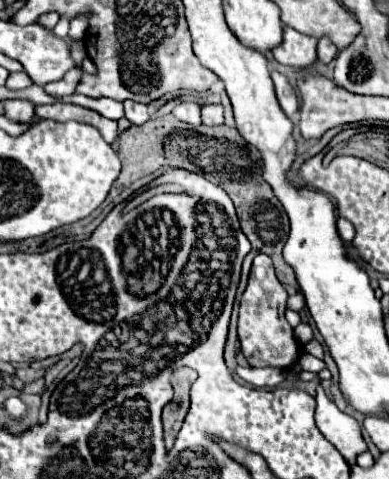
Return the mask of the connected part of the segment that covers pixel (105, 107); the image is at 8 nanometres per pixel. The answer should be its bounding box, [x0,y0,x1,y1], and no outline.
[63,95,123,119]

